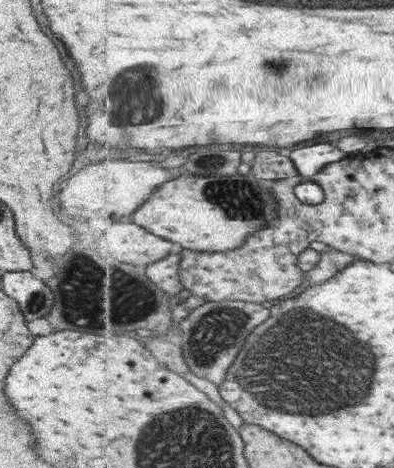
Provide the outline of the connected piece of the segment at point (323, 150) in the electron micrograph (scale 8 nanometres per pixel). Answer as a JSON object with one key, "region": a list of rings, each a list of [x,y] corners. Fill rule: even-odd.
{"region":[[[322,142],[320,145],[300,145],[289,155],[295,163],[296,169],[304,177],[312,177],[322,171],[329,163],[342,161],[347,153],[342,151],[336,143]]]}

